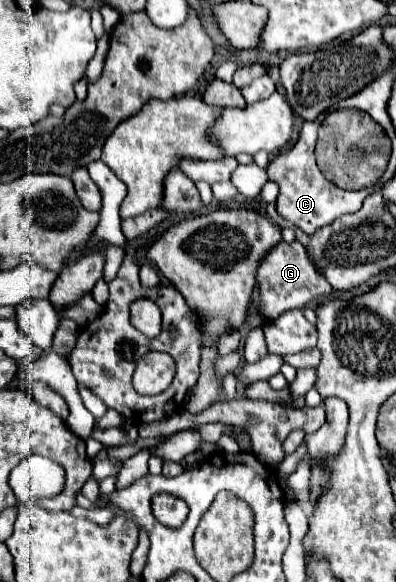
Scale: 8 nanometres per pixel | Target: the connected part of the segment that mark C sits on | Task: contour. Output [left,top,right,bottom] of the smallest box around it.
[268,115,370,235]

